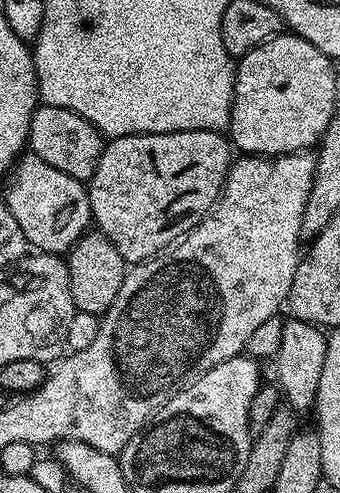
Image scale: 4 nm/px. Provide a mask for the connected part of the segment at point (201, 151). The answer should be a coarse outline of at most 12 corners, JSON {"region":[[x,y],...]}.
{"region":[[219,131],[124,135],[87,180],[96,230],[136,265],[212,211]]}

